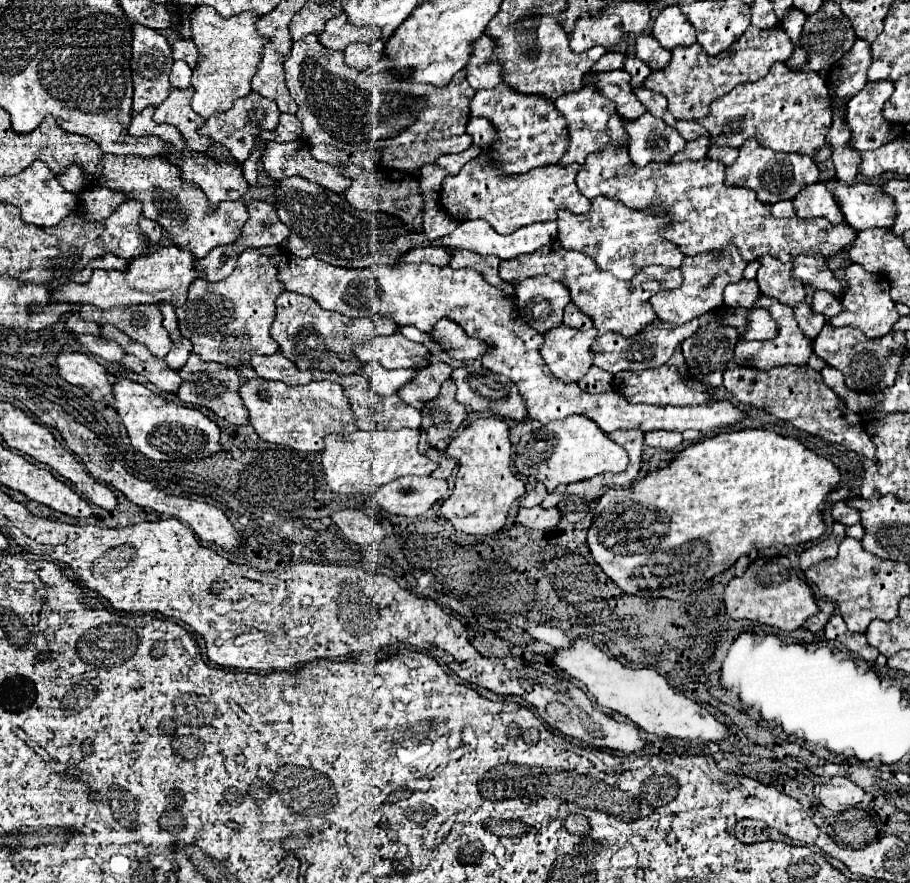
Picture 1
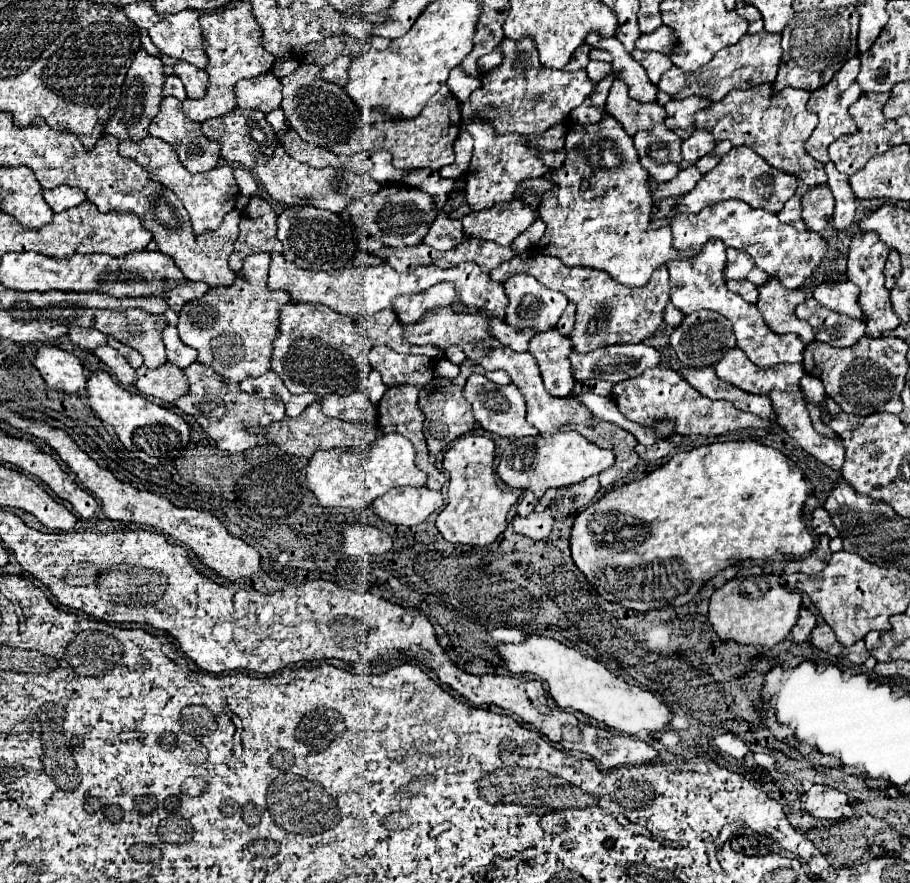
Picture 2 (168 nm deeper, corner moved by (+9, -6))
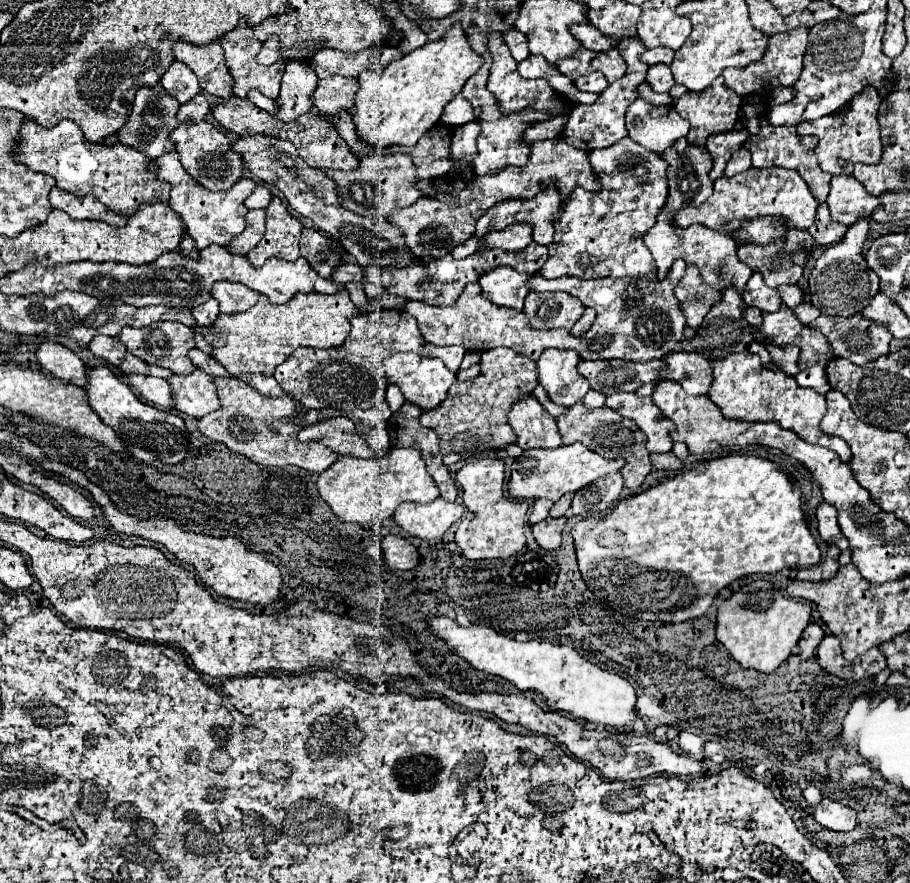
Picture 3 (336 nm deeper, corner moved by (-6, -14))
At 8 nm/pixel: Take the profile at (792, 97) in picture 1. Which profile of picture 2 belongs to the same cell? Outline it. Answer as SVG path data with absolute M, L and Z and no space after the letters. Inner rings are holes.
M761 84L751 90L733 90L721 102L715 102L709 108L697 112L697 128L713 132L717 142L731 140L733 146L749 146L773 168L801 178L807 186L817 186L823 184L827 176L823 164L813 160L813 156L809 156L803 148L803 142L817 126L817 116L805 108L809 96L809 92L795 88L785 88L785 92L773 96L771 84Z

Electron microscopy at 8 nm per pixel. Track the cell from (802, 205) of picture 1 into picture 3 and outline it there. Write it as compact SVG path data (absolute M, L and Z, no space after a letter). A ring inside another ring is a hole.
M832 176L832 190L828 194L828 208L832 220L840 224L854 224L862 216L870 216L880 200L866 192L854 176Z

